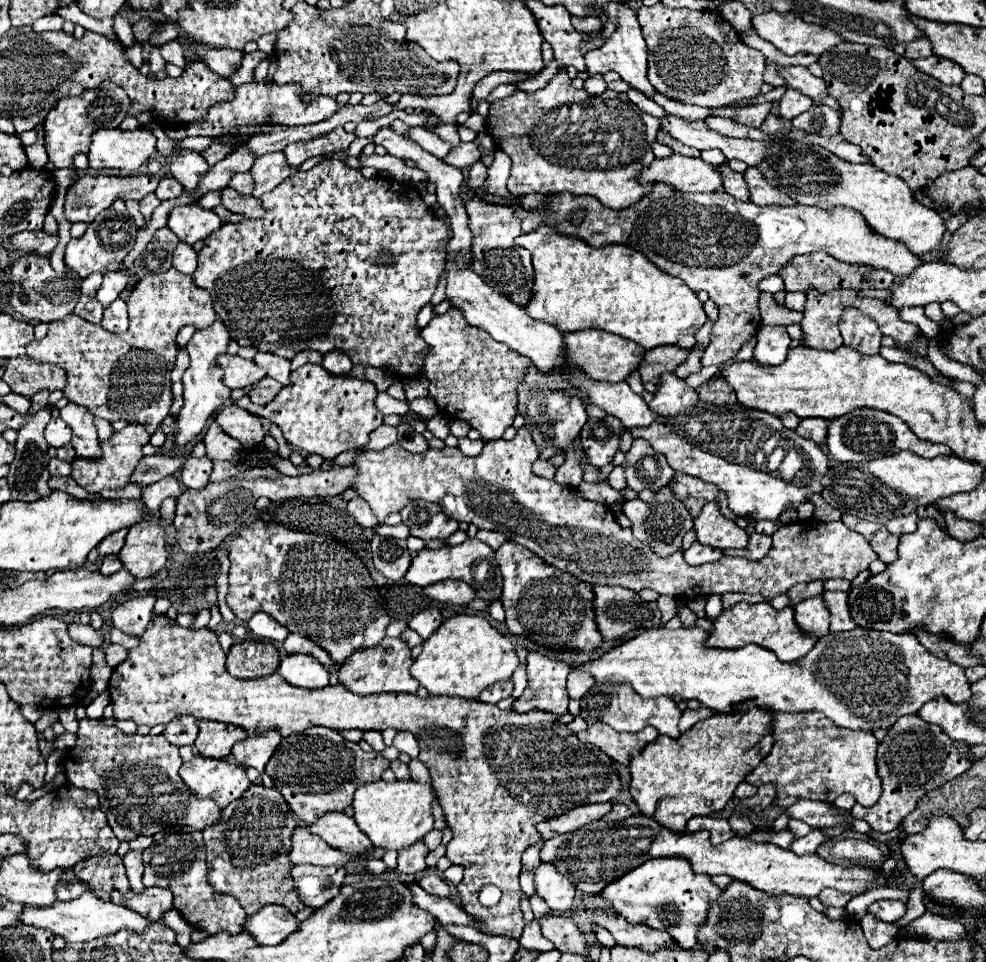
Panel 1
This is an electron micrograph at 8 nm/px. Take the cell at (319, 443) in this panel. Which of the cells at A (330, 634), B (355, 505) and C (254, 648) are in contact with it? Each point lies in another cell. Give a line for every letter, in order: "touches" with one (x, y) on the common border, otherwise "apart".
A: apart
B: apart
C: apart

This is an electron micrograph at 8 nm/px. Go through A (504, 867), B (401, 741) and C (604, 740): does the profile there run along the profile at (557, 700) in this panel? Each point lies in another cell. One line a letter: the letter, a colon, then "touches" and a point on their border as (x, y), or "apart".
A: touches (536, 709)
B: apart
C: apart

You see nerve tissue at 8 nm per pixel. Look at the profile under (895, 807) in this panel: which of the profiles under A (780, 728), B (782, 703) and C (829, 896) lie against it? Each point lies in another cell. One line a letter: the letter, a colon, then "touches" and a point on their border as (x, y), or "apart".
A: touches (870, 805)
B: touches (901, 717)
C: apart

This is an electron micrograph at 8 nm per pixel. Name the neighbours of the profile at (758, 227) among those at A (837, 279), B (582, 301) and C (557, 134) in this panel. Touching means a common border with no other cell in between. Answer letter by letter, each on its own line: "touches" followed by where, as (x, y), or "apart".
A: touches (839, 260)
B: touches (624, 245)
C: touches (598, 199)

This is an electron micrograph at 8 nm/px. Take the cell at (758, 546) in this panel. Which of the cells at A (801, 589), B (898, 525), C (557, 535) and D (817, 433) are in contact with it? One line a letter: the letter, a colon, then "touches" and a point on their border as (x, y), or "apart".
A: apart
B: apart
C: touches (751, 559)
D: apart

